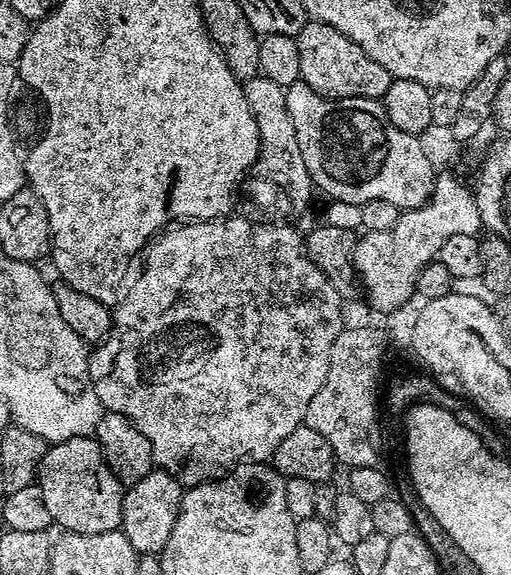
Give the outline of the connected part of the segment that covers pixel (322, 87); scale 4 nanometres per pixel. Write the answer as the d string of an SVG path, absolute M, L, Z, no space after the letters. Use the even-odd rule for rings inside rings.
M308 21L305 29L301 29L299 35L294 36L297 41L297 49L301 53L300 80L309 85L317 95L323 95L327 99L362 99L382 100L385 89L389 89L392 77L389 69L377 65L357 41L349 41L345 33L337 33L333 25L325 25Z

